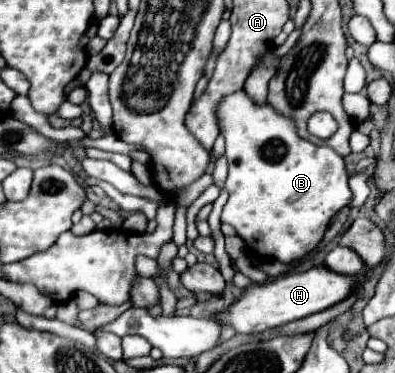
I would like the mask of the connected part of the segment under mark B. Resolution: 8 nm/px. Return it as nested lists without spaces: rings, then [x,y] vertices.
[[[243,90],[221,100],[217,118],[225,134],[225,156],[229,162],[229,176],[225,182],[229,200],[223,206],[221,220],[231,224],[245,244],[265,242],[265,248],[259,248],[263,258],[275,258],[283,264],[289,264],[313,252],[315,246],[323,240],[331,218],[351,200],[345,160],[333,148],[315,146],[309,140],[297,136],[291,118],[277,114],[269,104],[257,106]]]

